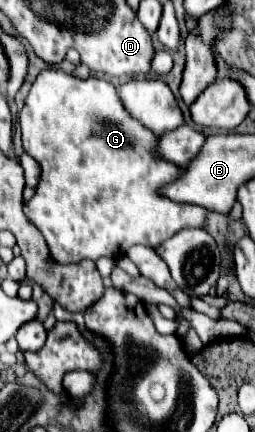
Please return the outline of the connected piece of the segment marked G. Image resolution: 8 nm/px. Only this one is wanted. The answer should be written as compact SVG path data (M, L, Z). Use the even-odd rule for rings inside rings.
M41 70L27 102L19 114L23 132L23 148L41 166L41 182L35 196L25 202L25 216L41 230L51 250L51 258L59 264L81 262L85 258L97 262L99 258L123 256L131 246L159 246L183 228L199 228L205 222L207 210L193 204L177 204L161 198L157 190L173 182L183 168L155 160L151 156L151 144L157 136L147 132L137 120L133 120L123 108L117 88L101 78L81 80L63 70Z

